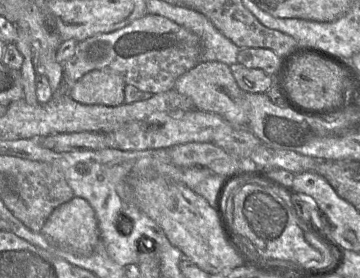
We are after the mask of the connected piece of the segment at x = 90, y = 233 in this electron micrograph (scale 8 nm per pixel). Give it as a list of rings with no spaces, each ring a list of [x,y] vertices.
[[[76,196],[54,209],[40,233],[59,248],[81,256],[90,255],[100,240],[94,209]]]

